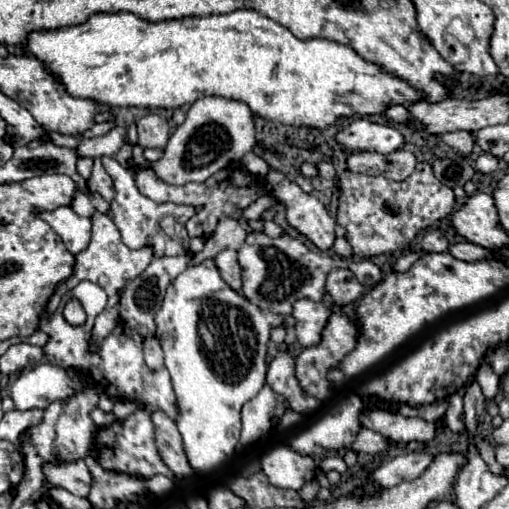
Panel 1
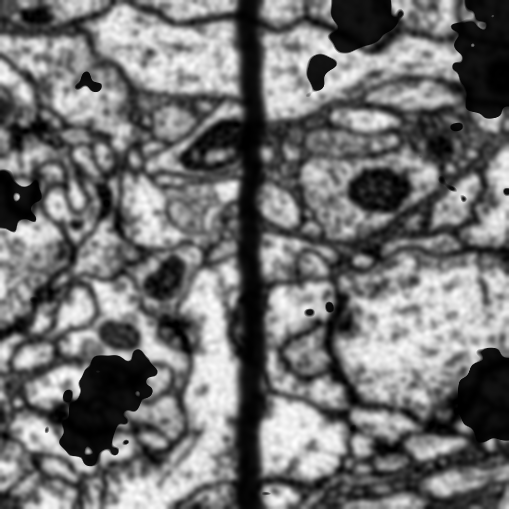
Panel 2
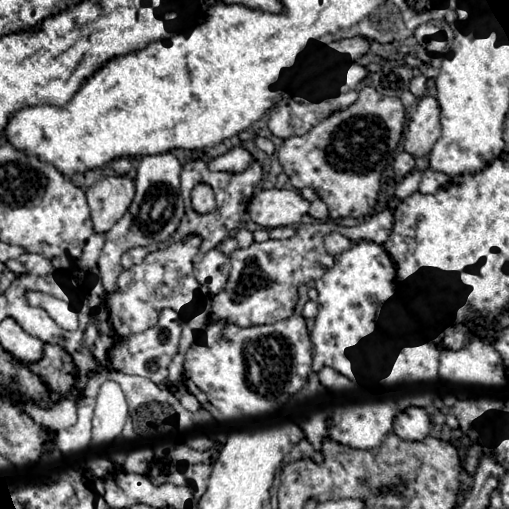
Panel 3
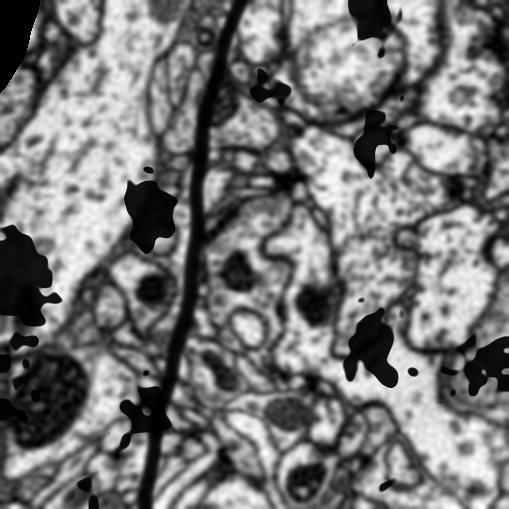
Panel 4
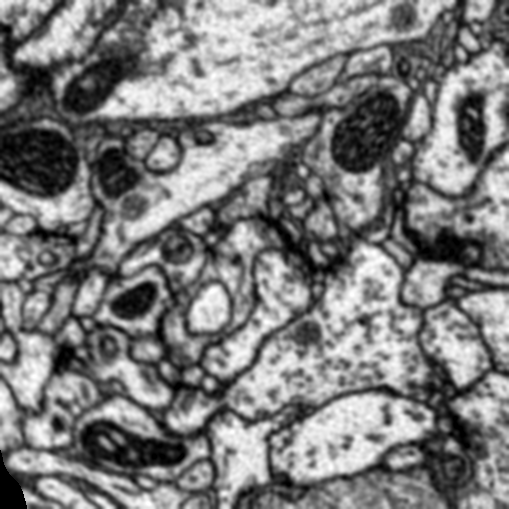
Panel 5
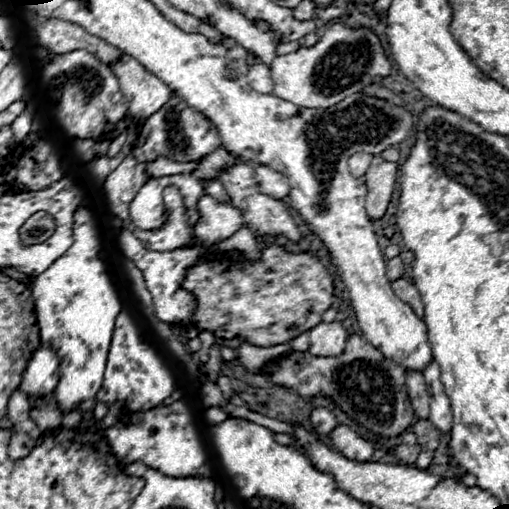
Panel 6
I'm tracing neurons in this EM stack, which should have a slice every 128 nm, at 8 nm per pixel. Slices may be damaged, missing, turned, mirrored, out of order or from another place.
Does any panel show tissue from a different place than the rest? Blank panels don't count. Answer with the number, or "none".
none

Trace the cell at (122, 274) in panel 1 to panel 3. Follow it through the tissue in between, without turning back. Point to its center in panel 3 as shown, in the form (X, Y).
(103, 344)

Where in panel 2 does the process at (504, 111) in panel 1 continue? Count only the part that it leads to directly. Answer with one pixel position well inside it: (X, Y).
(408, 96)

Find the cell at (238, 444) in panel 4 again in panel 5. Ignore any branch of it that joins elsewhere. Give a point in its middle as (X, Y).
(144, 385)

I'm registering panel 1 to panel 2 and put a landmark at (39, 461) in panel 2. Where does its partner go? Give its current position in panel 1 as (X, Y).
(28, 468)

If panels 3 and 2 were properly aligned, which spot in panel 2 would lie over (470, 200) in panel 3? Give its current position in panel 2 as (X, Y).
(462, 278)

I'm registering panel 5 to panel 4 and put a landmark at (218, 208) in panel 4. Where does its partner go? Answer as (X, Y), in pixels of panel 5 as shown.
(264, 203)

